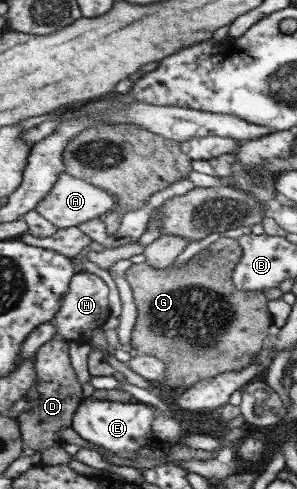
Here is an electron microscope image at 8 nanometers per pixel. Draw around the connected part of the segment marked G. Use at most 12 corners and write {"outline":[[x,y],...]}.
{"outline":[[237,239],[180,268],[132,263],[130,345],[188,388],[249,365],[273,331],[237,289]]}

